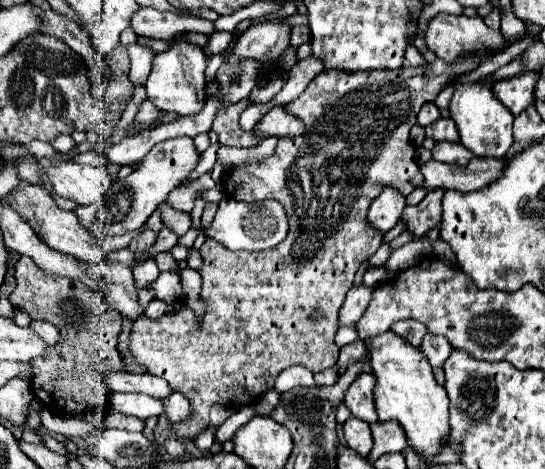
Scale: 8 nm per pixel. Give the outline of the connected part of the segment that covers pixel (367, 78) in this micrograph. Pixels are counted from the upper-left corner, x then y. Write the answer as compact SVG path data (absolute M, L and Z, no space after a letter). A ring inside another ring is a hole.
M461 56L453 64L435 60L425 66L407 68L397 72L373 70L373 72L329 72L317 74L303 94L285 104L289 112L305 122L305 132L293 140L279 140L273 156L261 162L247 162L233 166L223 176L224 191L241 202L261 202L273 198L283 204L289 216L289 236L275 248L265 252L231 252L217 240L207 238L201 248L201 296L207 304L205 318L197 324L193 312L183 306L181 312L161 316L157 320L139 318L133 322L129 348L135 360L147 366L149 374L169 382L169 386L189 398L193 416L185 422L173 424L173 434L185 440L193 440L209 424L209 408L213 404L229 404L241 408L253 404L261 394L273 388L281 370L301 364L311 372L321 372L337 362L339 348L333 338L337 332L339 308L345 302L357 268L369 260L381 246L383 234L367 224L367 208L381 194L383 188L397 188L403 196L409 196L421 186L423 176L419 172L415 146L411 144L409 130L417 124L417 112L425 102L433 102L437 94L451 84L457 76L469 74L481 64L473 56ZM317 312L317 320L309 324L309 316Z

